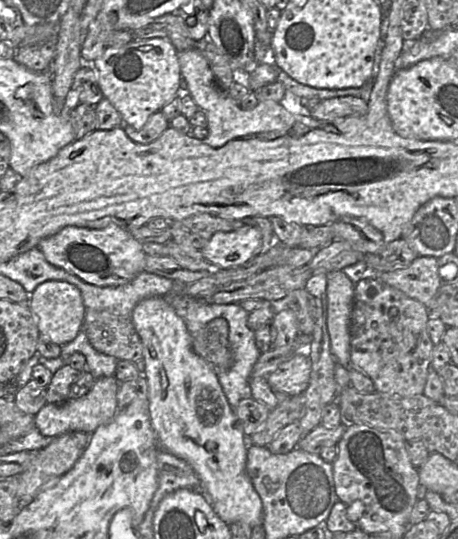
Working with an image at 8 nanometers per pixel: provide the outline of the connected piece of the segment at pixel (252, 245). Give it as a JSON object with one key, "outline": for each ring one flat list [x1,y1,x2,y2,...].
{"outline":[[243,227,230,232,216,232,200,250,210,264,228,269,241,266,264,251,257,228]]}

